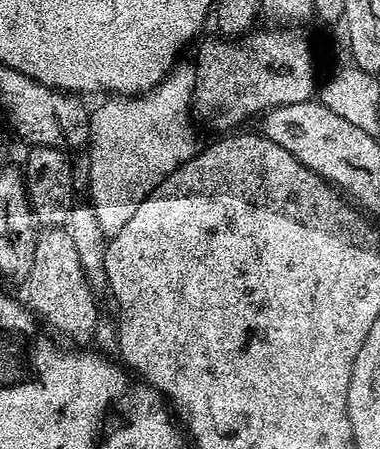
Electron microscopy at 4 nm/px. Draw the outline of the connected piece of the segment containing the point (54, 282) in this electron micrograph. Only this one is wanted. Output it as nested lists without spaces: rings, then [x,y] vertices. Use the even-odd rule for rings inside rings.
[[[51,228],[40,237],[36,259],[26,280],[30,309],[39,314],[59,334],[75,342],[87,342],[99,322],[100,303],[90,290],[82,270],[81,256],[66,228]]]

